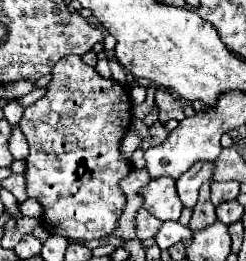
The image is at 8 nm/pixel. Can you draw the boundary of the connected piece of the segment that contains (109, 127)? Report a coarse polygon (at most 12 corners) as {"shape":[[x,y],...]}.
{"shape":[[81,57],[19,127],[27,195],[67,241],[117,229],[131,97]]}

